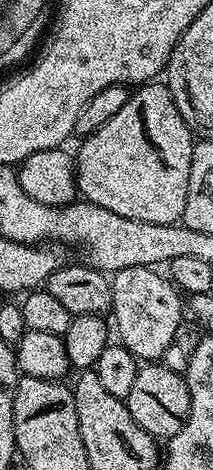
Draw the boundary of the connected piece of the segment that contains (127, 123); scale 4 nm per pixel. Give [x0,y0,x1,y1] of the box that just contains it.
[74,83,194,225]

